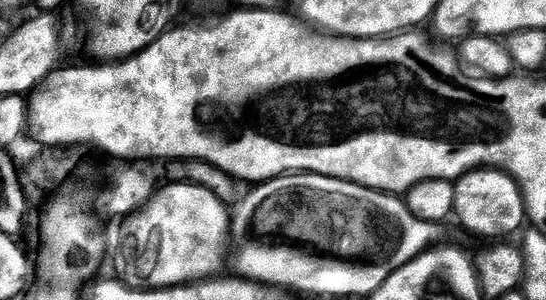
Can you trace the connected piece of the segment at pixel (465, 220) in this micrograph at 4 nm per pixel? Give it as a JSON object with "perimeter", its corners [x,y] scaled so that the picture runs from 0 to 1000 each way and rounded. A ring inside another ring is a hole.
{"perimeter":[[[870,567],[866,573],[857,573],[852,587],[844,590],[844,597],[841,597],[837,610],[832,613],[832,707],[835,710],[835,733],[839,720],[841,740],[846,743],[857,770],[870,773],[870,780],[875,787],[905,787],[897,793],[940,790],[934,783],[938,783],[940,773],[945,770],[956,743],[965,743],[967,733],[967,710],[963,703],[963,670],[956,660],[956,633],[949,623],[947,600],[943,600],[940,587],[929,580],[925,570],[919,567]]]}

